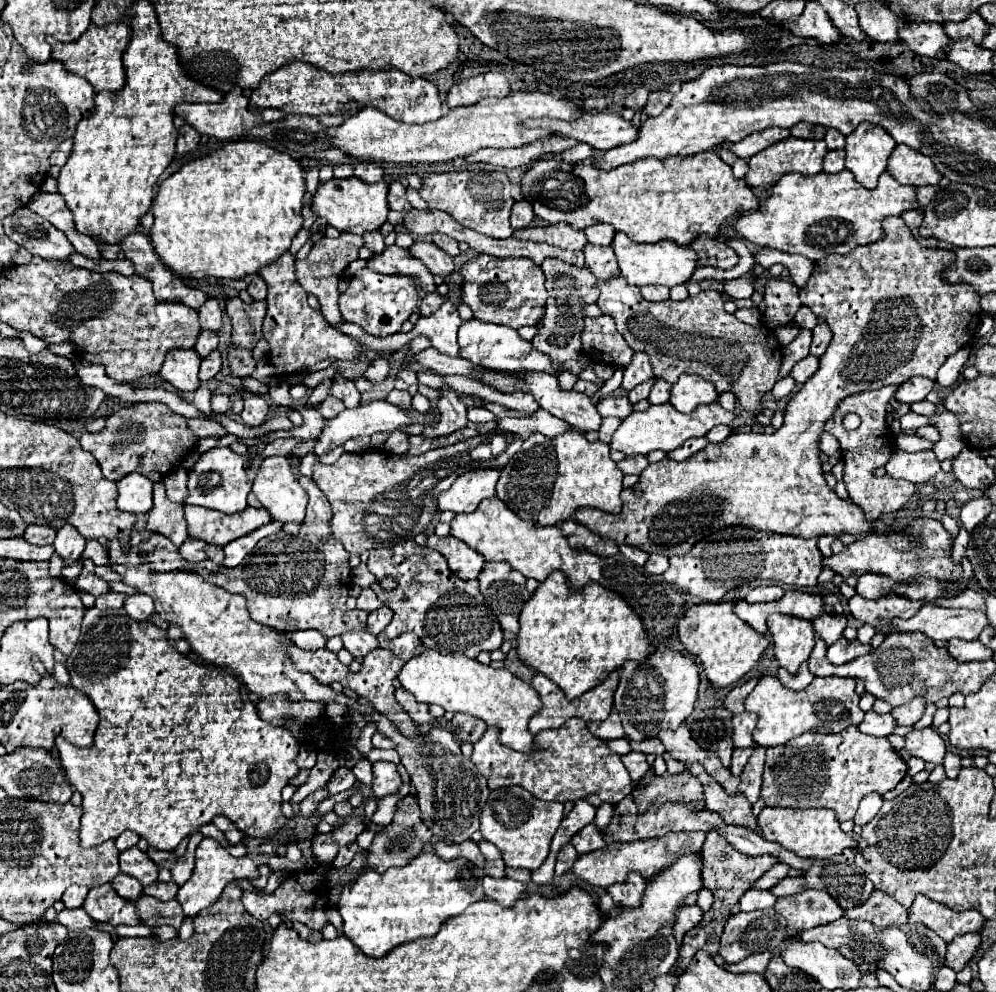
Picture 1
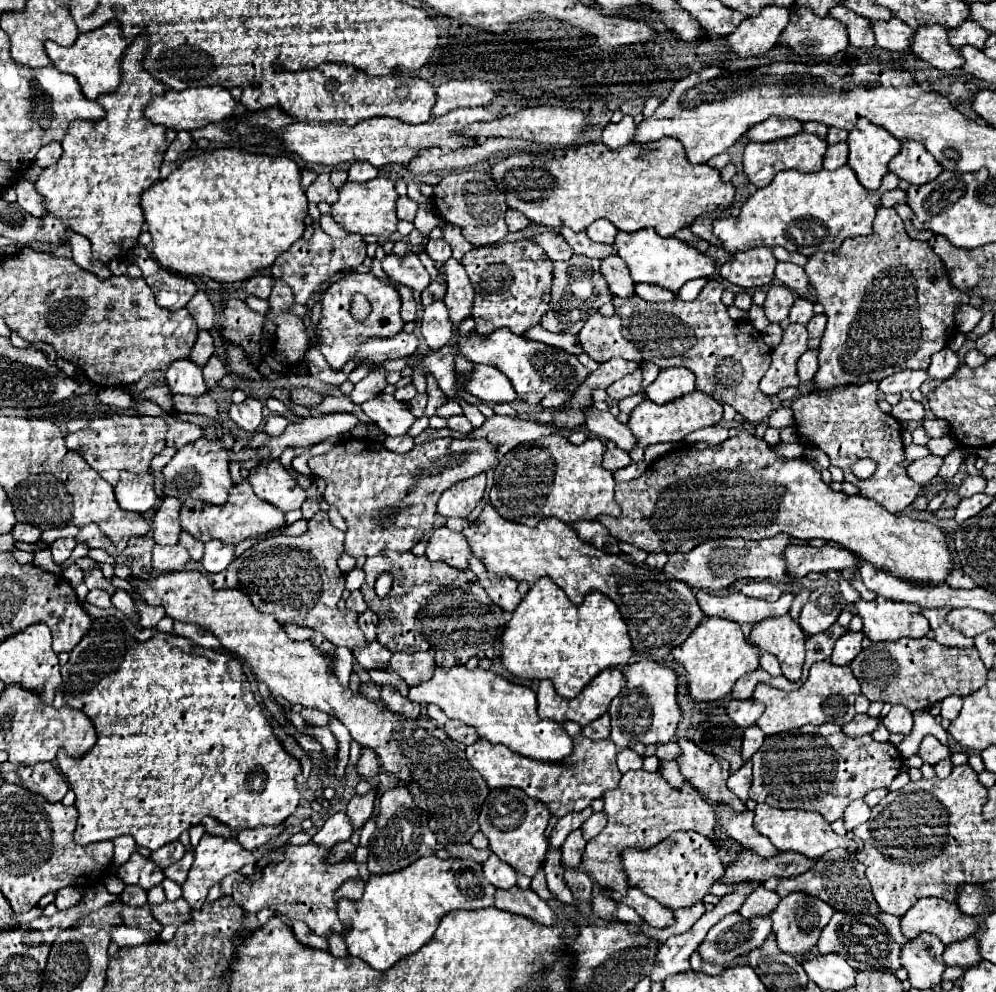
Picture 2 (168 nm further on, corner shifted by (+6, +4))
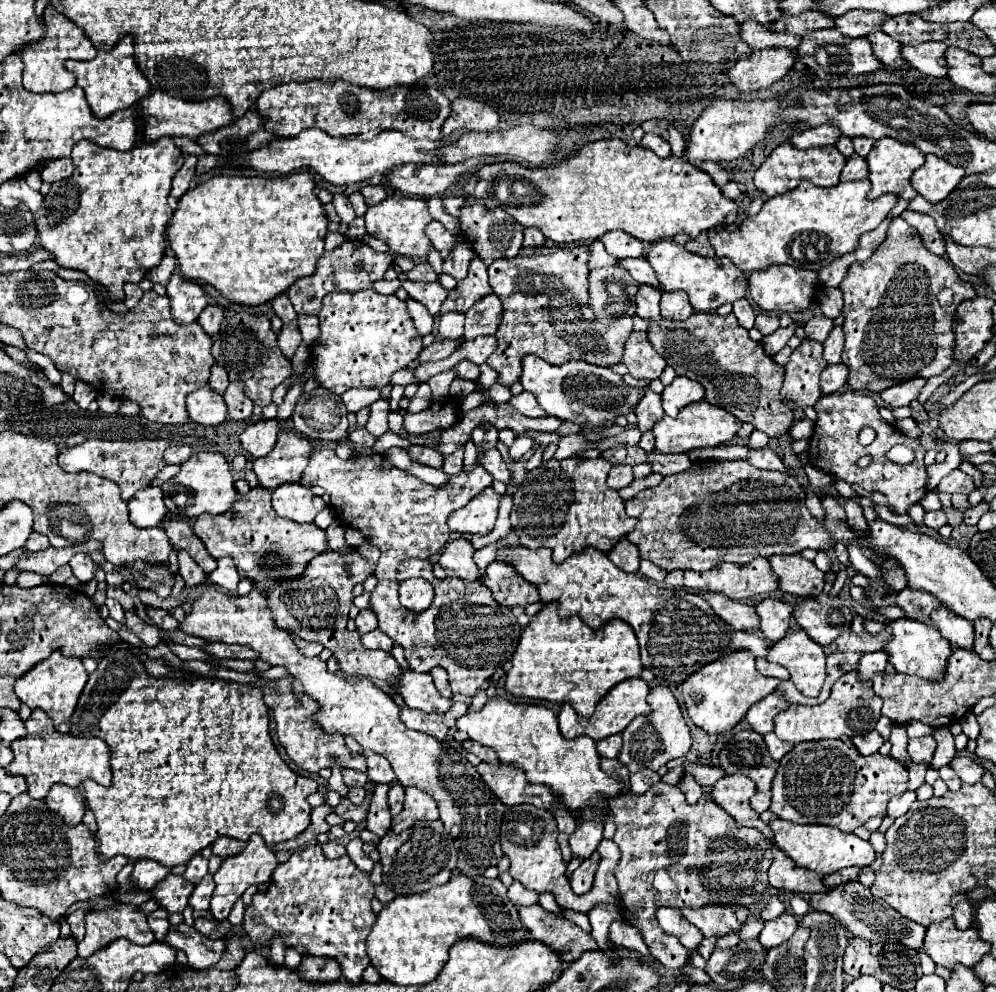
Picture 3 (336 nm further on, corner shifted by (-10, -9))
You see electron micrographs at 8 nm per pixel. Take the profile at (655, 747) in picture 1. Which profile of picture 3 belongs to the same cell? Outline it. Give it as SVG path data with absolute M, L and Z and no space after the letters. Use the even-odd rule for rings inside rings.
M684 764L686 774L692 774L694 780L702 786L712 788L712 784L716 784L720 778L726 776L726 772L722 768L716 766L702 766L702 764Z

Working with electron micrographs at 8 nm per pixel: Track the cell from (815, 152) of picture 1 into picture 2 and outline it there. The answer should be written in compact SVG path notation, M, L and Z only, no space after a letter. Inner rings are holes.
M798 133L794 137L784 137L772 143L748 143L744 149L744 173L756 187L766 187L770 179L784 169L796 169L800 173L814 173L822 169L822 157L828 143L810 133Z

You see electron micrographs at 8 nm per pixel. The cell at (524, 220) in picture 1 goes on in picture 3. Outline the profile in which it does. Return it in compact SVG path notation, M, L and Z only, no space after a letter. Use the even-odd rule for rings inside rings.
M524 228L524 246L540 248L544 244L546 244L546 238L538 228Z

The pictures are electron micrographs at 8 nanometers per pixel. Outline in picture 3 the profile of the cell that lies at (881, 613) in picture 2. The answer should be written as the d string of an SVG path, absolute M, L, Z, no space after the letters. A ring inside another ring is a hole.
M908 618L894 620L888 624L888 628L892 628L894 638L884 650L890 654L890 664L896 668L896 672L916 674L926 680L940 680L942 676L946 676L944 668L948 666L948 656L952 654L952 648L950 642L940 634L940 630Z

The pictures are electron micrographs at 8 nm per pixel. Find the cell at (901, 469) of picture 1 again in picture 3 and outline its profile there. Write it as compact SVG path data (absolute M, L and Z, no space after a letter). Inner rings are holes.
M954 470L954 472L950 472L946 478L940 480L938 488L940 488L940 492L946 492L946 494L956 494L956 492L960 492L960 494L970 494L970 492L974 490L974 482L972 482L972 478L970 478L968 474L964 474L962 470Z

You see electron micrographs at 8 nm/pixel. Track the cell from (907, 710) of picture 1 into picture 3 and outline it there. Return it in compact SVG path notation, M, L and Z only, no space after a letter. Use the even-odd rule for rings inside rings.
M932 736L910 738L910 742L908 742L908 754L910 754L912 762L916 762L916 764L930 764L934 750L936 750L936 740Z

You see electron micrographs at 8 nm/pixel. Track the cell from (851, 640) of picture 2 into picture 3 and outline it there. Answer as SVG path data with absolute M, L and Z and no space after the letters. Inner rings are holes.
M884 650L880 652L868 652L868 656L862 656L860 658L860 668L858 668L858 676L860 680L870 680L876 672L884 672L886 668L886 662L888 662L888 654Z

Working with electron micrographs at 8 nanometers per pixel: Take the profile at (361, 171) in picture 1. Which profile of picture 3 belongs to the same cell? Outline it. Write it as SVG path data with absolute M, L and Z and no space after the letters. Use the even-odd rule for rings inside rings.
M366 186L360 192L362 192L362 196L364 196L368 206L376 206L386 198L386 190L382 186Z

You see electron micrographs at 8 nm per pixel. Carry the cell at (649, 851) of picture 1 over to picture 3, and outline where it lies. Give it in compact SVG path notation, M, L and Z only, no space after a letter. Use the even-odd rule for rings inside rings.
M708 906L708 908L684 908L680 910L688 922L698 926L704 936L726 936L728 932L740 932L742 924L748 918L746 908L720 908L720 906Z

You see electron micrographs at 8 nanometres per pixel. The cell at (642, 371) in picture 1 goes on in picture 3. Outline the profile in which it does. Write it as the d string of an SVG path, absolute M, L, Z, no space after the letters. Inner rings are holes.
M644 388L644 400L640 400L640 404L636 406L636 416L640 432L652 430L654 424L664 416L660 394L654 394L650 388Z

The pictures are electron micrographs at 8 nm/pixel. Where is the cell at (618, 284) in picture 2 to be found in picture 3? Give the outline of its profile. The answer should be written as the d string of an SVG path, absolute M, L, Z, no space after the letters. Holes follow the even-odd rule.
M646 284L640 286L638 294L636 294L636 316L644 318L644 320L660 320L660 296L662 292L656 288L648 288Z

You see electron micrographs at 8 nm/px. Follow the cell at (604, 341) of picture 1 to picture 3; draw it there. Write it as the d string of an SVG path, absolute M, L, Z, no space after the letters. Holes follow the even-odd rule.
M646 332L630 334L622 362L628 366L634 378L648 378L648 380L660 378L662 370L666 368L666 360L652 348Z

